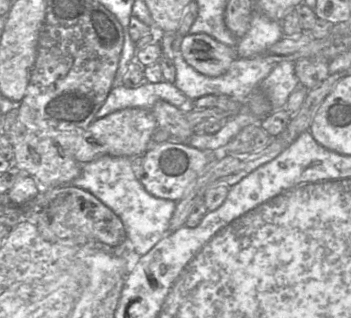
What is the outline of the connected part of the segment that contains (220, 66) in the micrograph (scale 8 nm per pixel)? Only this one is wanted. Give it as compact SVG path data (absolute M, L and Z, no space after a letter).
M205 33L185 35L181 42L181 52L187 64L209 77L226 73L237 58L235 48Z

